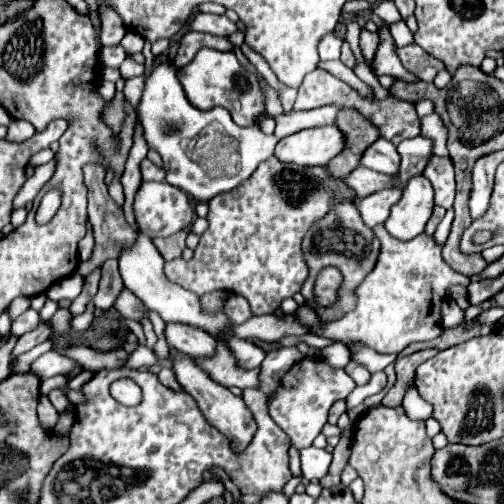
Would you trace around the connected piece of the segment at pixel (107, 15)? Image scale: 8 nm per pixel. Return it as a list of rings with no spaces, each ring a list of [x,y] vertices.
[[[99,4],[99,12],[101,12],[101,24],[103,24],[103,30],[101,30],[103,46],[119,44],[127,32],[121,16],[111,4]]]

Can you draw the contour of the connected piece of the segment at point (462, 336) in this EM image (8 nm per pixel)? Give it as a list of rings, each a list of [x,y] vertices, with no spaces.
[[[467,312],[467,322],[457,326],[457,328],[449,328],[447,332],[443,332],[443,336],[435,338],[435,340],[417,342],[417,344],[411,344],[399,353],[398,358],[408,356],[419,350],[425,350],[427,348],[436,348],[437,350],[445,350],[445,348],[451,348],[451,346],[457,346],[457,344],[463,344],[471,338],[477,338],[477,336],[487,336],[491,334],[491,326],[473,326],[473,328],[467,328],[469,322],[477,316],[479,312]]]

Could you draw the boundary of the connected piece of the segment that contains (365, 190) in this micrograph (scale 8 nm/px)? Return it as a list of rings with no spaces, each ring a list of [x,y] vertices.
[[[365,166],[355,168],[345,180],[347,180],[347,184],[351,184],[351,188],[355,188],[355,194],[359,198],[365,198],[365,196],[379,192],[383,188],[389,188],[393,184],[393,180],[389,176],[383,176],[383,174],[369,170]]]

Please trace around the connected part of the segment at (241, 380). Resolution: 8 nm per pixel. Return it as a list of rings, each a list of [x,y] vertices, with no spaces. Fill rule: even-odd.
[[[217,342],[215,354],[207,356],[207,358],[193,358],[195,364],[205,370],[215,382],[219,382],[221,386],[237,386],[237,388],[259,388],[259,372],[261,368],[253,368],[253,370],[245,370],[237,364],[235,354],[231,352],[231,348],[225,348],[225,344]]]

